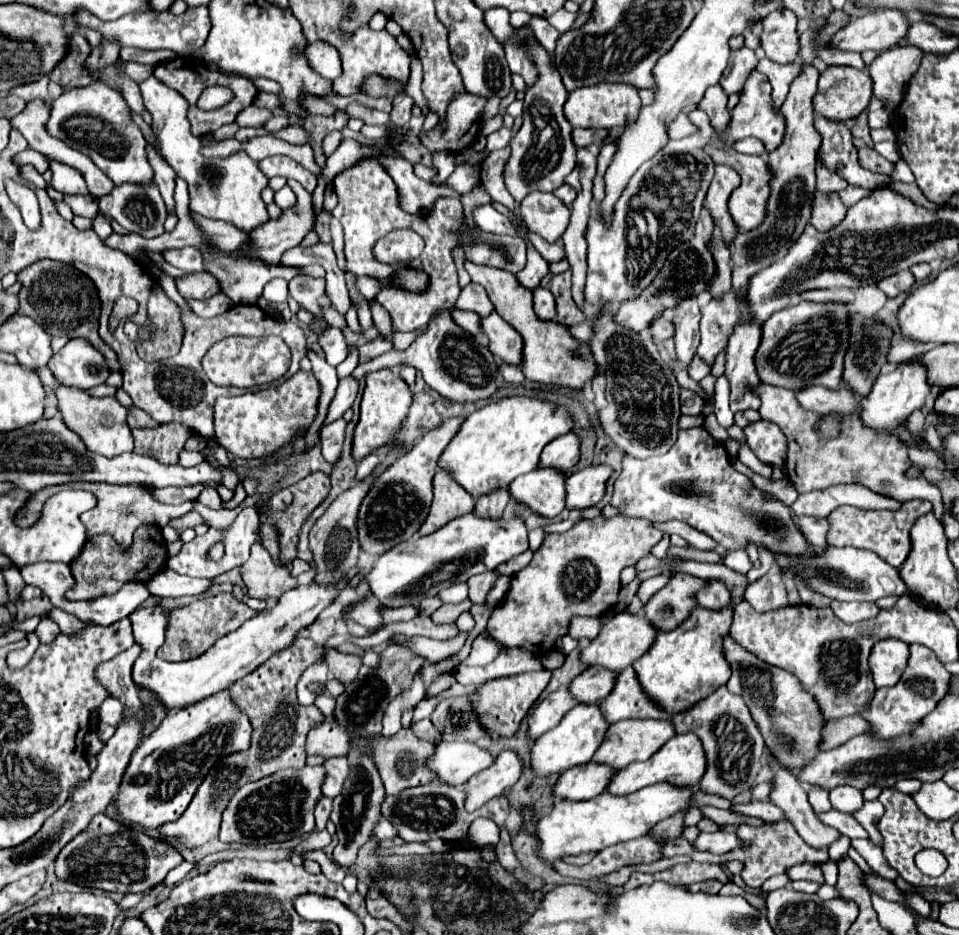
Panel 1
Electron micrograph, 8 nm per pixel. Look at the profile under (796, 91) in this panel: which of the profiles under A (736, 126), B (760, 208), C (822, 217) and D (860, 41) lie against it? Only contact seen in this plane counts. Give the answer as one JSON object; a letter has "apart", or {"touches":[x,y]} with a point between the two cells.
{"A":{"touches":[784,132]},"B":{"touches":[767,201]},"C":{"touches":[811,206]},"D":"apart"}

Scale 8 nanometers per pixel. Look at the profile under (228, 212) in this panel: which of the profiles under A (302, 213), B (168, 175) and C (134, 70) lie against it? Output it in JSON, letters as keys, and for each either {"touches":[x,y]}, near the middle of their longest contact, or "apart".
{"A":{"touches":[260,224]},"B":{"touches":[170,165]},"C":{"touches":[146,77]}}

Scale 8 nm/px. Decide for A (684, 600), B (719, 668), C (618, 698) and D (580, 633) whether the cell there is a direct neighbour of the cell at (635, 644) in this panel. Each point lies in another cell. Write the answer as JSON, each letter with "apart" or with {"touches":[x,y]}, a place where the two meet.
{"A":{"touches":[650,622]},"B":{"touches":[647,649]},"C":{"touches":[625,667]},"D":{"touches":[598,634]}}

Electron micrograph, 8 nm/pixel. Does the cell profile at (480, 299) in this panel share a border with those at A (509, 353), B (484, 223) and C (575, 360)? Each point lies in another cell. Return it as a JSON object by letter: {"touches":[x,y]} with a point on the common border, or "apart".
{"A":{"touches":[487,315]},"B":"apart","C":{"touches":[486,292]}}

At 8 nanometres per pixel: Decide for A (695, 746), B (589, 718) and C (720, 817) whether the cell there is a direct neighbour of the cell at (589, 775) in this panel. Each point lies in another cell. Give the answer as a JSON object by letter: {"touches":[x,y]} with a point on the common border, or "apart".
{"A":{"touches":[610,780]},"B":{"touches":[574,766]},"C":"apart"}

